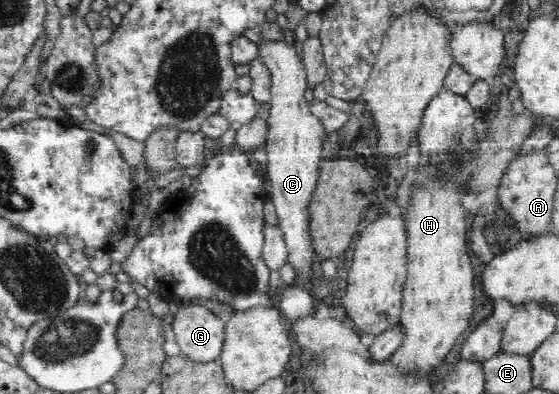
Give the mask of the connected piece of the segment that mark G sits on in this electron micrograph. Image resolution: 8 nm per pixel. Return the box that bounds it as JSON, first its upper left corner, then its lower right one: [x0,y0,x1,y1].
[172,304,226,361]

